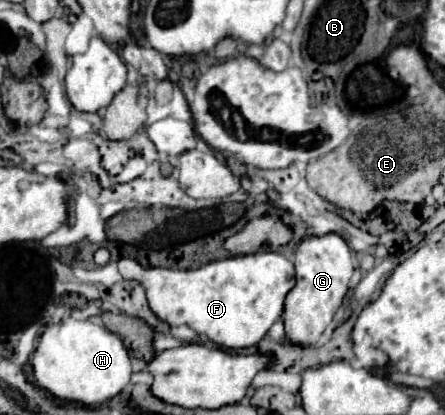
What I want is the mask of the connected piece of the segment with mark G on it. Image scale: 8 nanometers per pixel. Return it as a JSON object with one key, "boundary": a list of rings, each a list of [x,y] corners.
{"boundary":[[[328,233],[322,237],[314,235],[314,237],[304,239],[298,245],[294,267],[296,267],[296,285],[288,293],[286,305],[284,305],[286,337],[294,343],[314,345],[324,333],[326,325],[332,321],[336,309],[344,301],[348,283],[354,271],[352,251],[346,245],[346,241],[336,233]]]}

